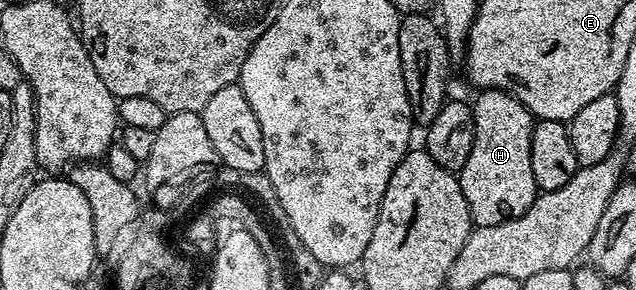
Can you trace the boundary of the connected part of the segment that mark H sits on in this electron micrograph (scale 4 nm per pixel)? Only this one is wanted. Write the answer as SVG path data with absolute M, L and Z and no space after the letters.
M485 90L476 95L471 106L475 125L473 148L457 177L475 226L505 224L505 220L529 212L537 197L531 159L533 116L504 90Z

